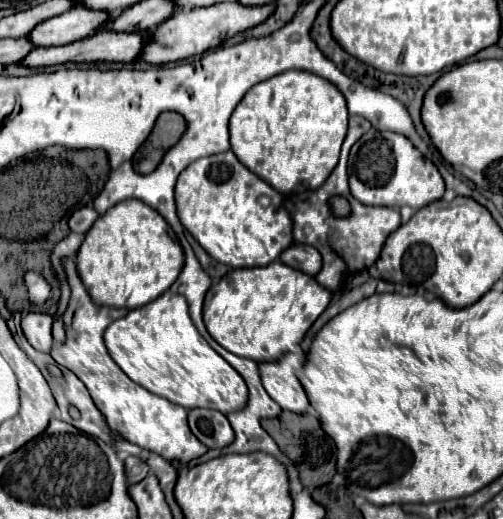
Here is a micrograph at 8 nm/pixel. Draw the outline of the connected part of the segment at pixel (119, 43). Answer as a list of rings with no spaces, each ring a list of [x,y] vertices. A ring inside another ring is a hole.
[[[99,32],[99,34],[93,34],[91,38],[87,36],[83,40],[75,40],[75,42],[67,44],[67,46],[33,48],[19,64],[29,66],[29,68],[39,68],[39,66],[65,64],[65,62],[75,62],[75,64],[83,64],[83,62],[133,62],[141,52],[143,38],[145,36],[127,34],[127,32]]]

